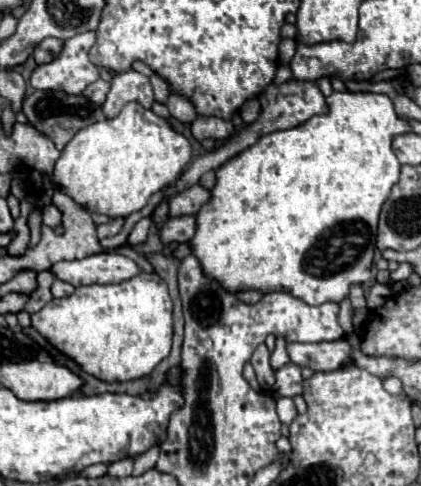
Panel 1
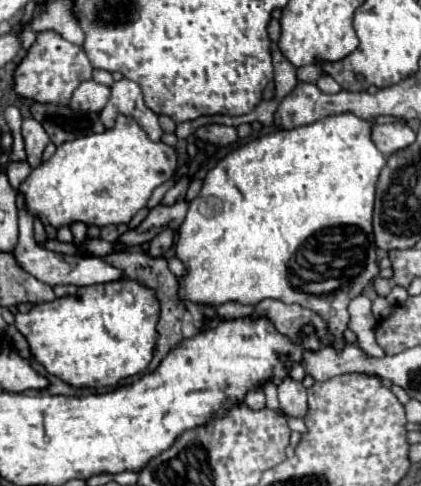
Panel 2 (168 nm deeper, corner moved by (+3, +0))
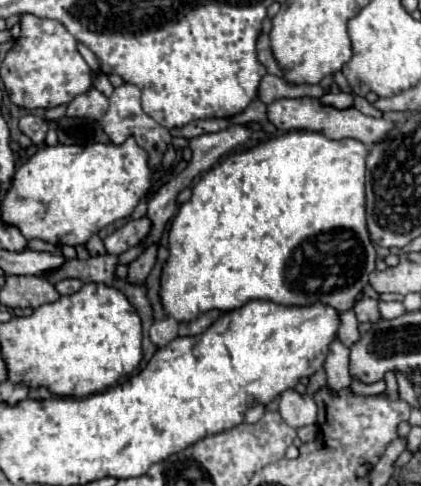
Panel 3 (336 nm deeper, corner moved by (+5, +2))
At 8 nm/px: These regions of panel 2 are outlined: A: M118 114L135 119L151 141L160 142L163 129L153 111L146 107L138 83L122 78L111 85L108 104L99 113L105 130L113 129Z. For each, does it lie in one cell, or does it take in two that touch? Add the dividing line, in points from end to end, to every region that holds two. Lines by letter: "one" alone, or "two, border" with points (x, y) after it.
A: one

